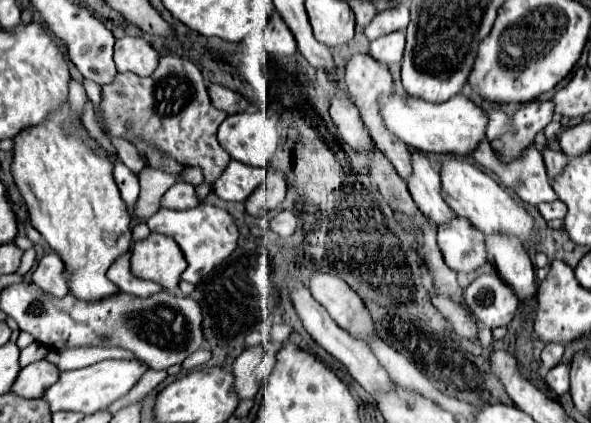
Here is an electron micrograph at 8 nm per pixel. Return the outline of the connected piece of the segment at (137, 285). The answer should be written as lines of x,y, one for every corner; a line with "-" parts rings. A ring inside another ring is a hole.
130,253
118,257
118,261
112,263
112,267
108,269
108,279
114,281
120,291
128,293
128,295
134,295
134,297
150,297
154,293
160,293
164,291
162,285
156,285
154,281
144,281
140,277
136,277
132,271
130,271

